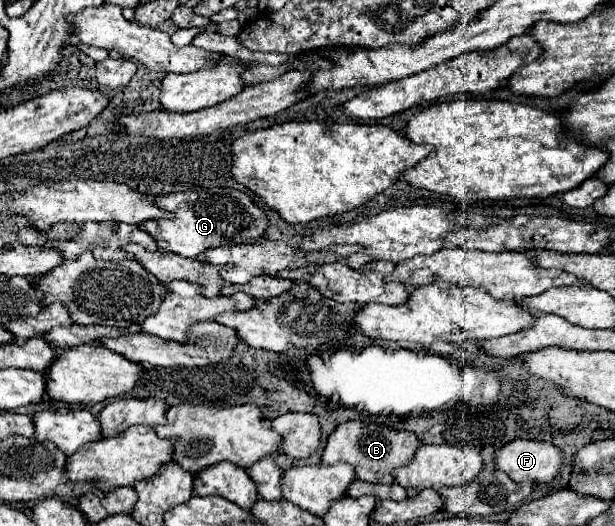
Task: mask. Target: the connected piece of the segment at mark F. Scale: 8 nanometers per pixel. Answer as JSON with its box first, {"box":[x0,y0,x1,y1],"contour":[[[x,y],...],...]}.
{"box":[494,439,564,483],"contour":[[[514,439],[494,453],[494,465],[516,483],[550,483],[564,463],[562,451],[552,443]]]}

